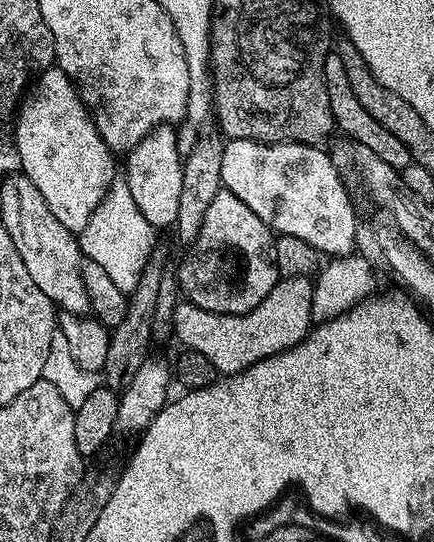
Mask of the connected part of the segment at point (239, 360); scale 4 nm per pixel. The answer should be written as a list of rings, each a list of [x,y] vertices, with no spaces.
[[[308,276],[280,278],[271,292],[247,314],[217,314],[180,300],[174,309],[172,332],[186,350],[203,353],[218,374],[245,371],[269,356],[278,355],[304,340],[311,329],[314,282]]]

